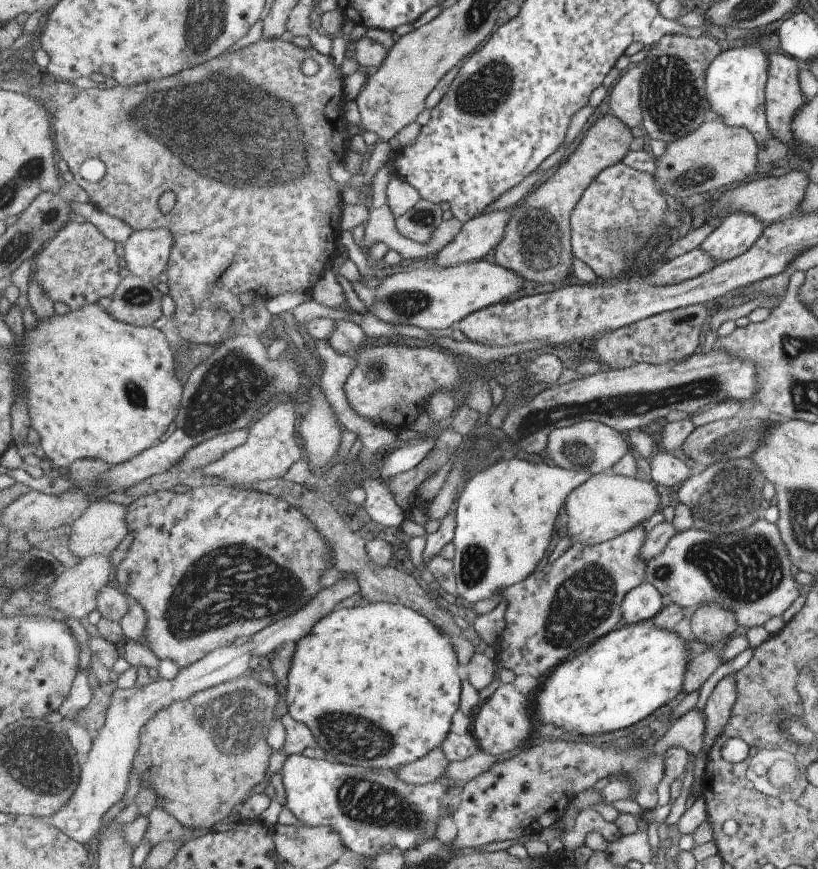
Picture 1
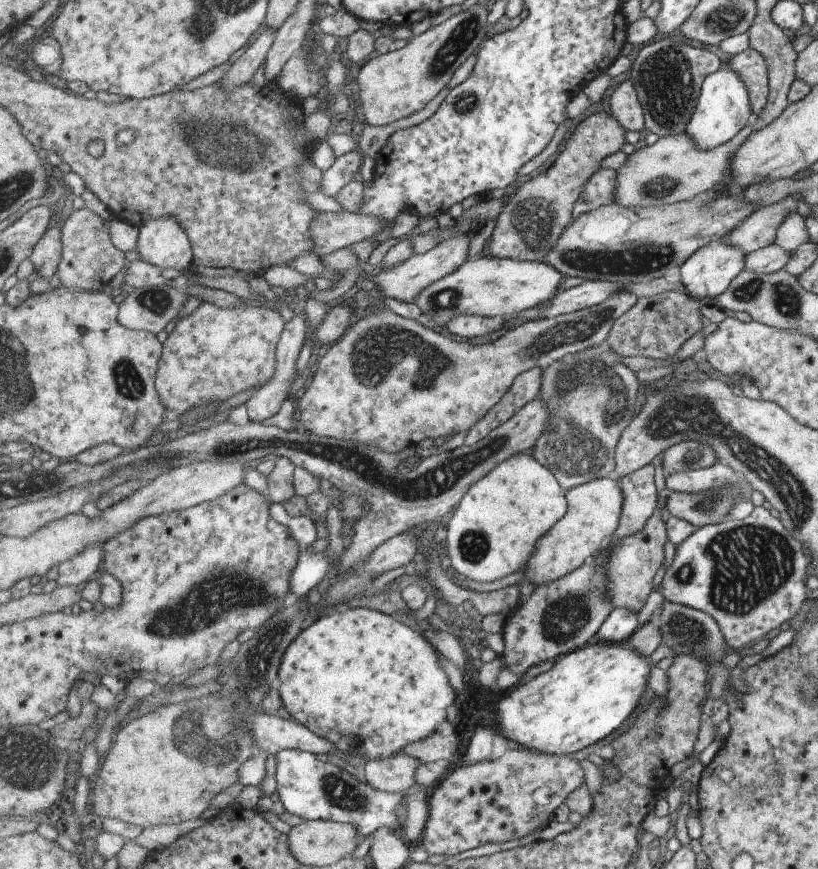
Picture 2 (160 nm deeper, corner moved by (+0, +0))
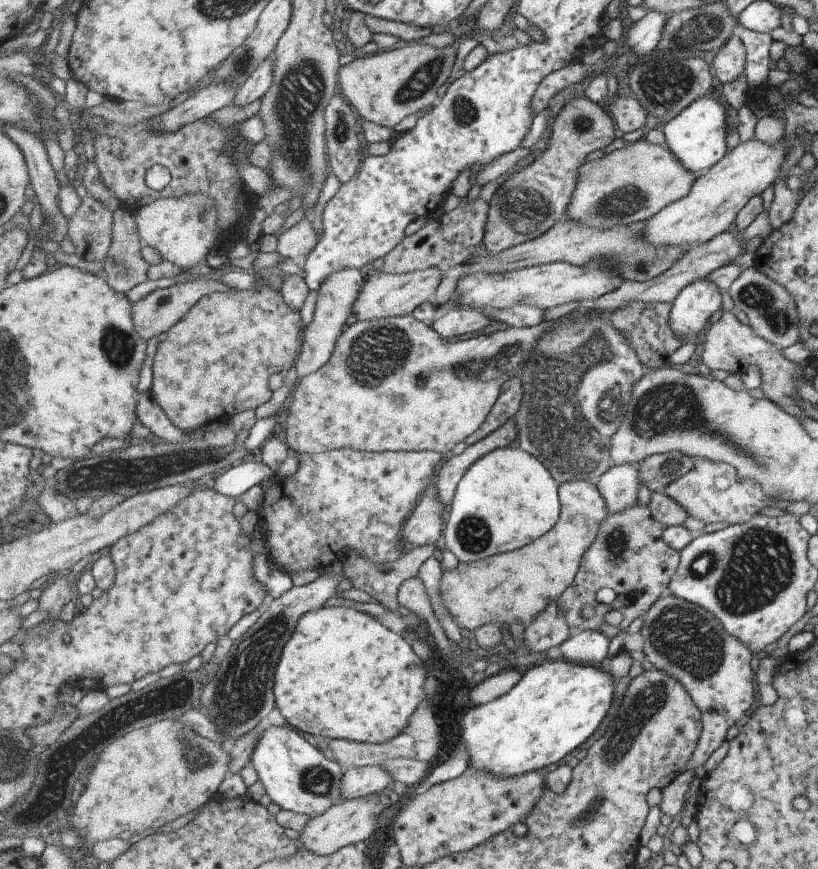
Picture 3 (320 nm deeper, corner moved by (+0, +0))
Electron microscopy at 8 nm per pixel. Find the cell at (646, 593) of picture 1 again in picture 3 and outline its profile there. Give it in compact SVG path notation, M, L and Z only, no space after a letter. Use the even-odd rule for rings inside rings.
M572 632L561 645L565 661L590 667L606 662L608 640L596 632Z

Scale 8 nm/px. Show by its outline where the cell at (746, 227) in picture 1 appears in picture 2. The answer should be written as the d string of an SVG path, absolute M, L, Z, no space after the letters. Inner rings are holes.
M726 236L720 240L709 242L703 248L696 250L677 270L680 277L682 292L696 303L711 304L712 299L718 297L737 273L743 269L745 253L730 247L724 242Z

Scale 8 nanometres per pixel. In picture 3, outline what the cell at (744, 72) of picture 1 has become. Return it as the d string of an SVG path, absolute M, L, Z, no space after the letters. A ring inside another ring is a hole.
M714 88L663 124L663 128L661 128L664 136L663 144L669 149L670 155L686 171L699 175L725 156L727 148L724 106L722 96Z

